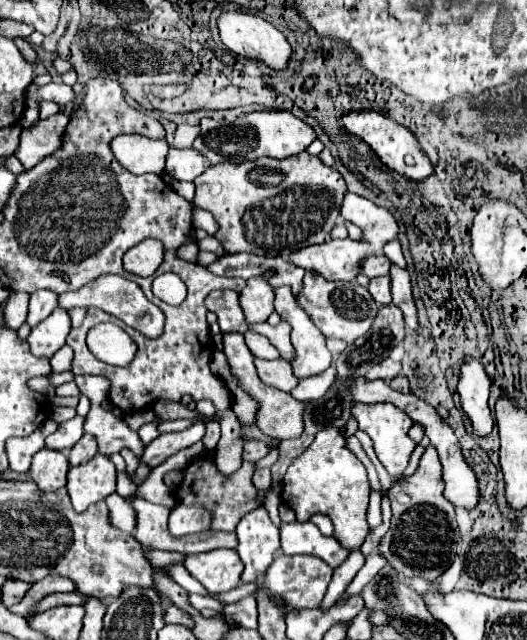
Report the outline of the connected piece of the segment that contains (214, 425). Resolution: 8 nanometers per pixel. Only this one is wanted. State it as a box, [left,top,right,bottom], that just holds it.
[203,420,221,450]

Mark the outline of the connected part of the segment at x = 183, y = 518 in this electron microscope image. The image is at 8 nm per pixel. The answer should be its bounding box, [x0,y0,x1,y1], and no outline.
[169,504,211,538]

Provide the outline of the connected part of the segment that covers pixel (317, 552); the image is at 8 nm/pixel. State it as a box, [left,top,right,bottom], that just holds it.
[281,522,349,568]

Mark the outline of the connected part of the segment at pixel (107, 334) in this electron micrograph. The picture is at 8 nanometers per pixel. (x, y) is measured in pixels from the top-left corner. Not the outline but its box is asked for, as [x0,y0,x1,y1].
[87,324,137,366]

